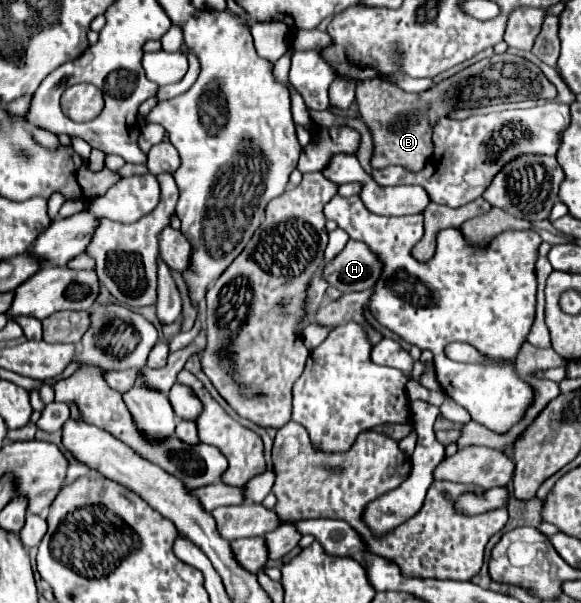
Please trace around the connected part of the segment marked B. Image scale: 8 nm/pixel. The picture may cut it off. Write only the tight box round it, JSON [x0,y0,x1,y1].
[356,54,556,172]

